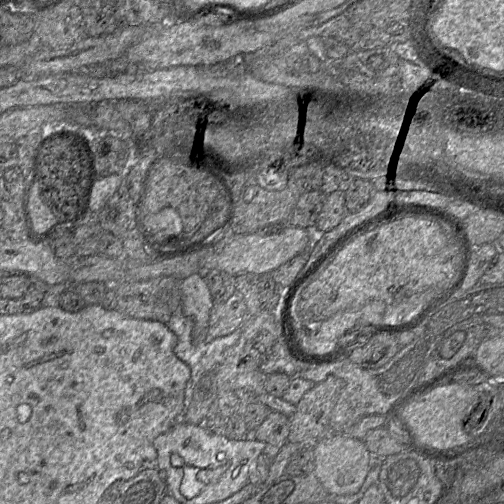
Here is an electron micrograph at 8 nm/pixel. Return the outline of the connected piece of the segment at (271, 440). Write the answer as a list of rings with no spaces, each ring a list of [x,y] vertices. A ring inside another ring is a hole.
[[[270,411],[263,423],[252,432],[252,437],[263,442],[262,454],[268,460],[274,460],[279,450],[287,443],[289,435],[289,417]]]

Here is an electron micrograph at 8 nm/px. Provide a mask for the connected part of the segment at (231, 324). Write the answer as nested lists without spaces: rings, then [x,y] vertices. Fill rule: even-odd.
[[[235,293],[224,302],[215,302],[211,311],[208,340],[229,335],[247,318],[247,306],[241,294]]]

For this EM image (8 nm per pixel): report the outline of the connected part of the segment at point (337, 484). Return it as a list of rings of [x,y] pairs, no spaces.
[[[327,433],[313,444],[314,472],[329,496],[355,494],[374,464],[363,440],[346,434]]]

